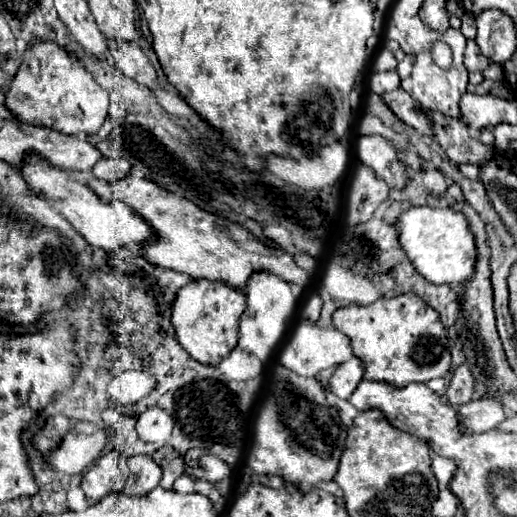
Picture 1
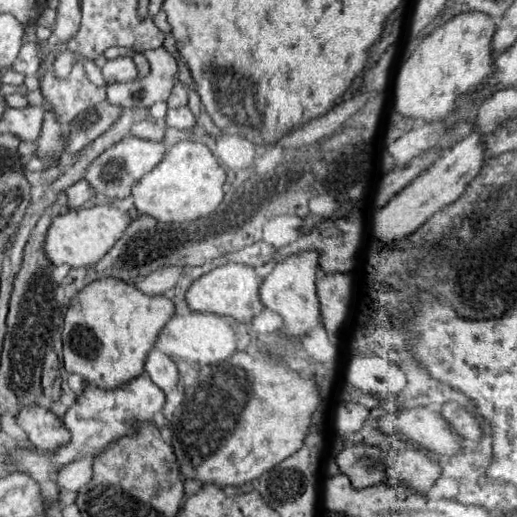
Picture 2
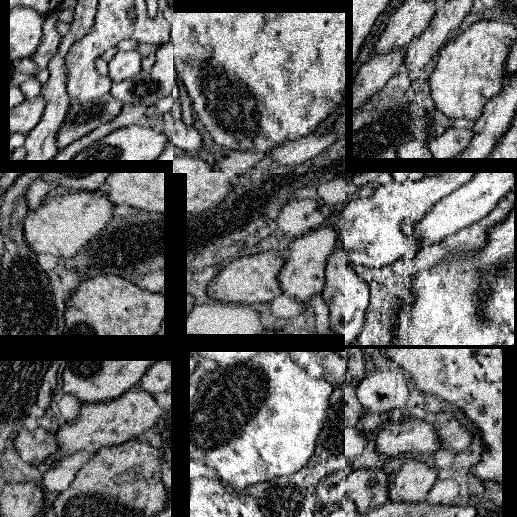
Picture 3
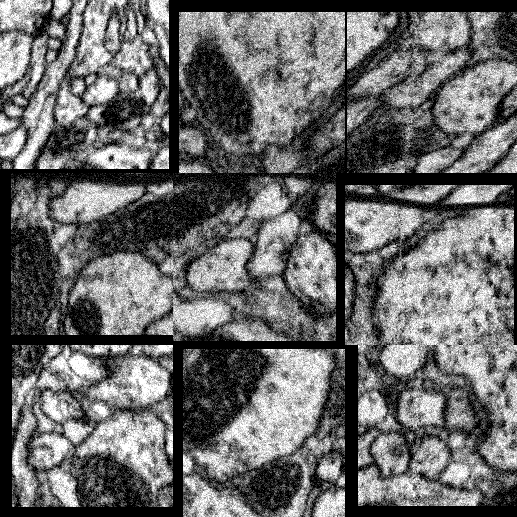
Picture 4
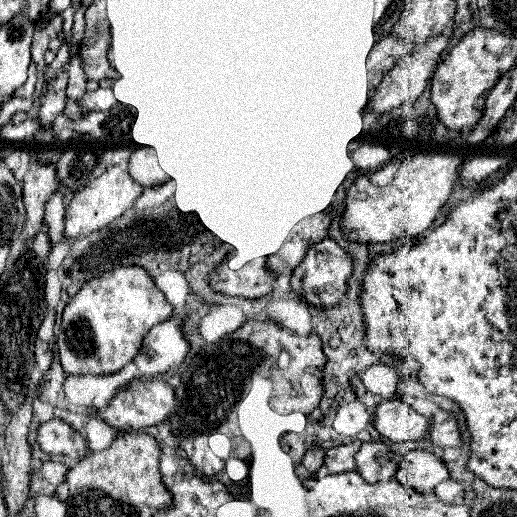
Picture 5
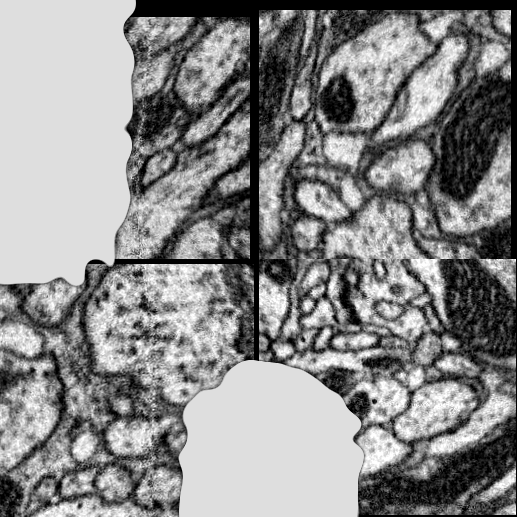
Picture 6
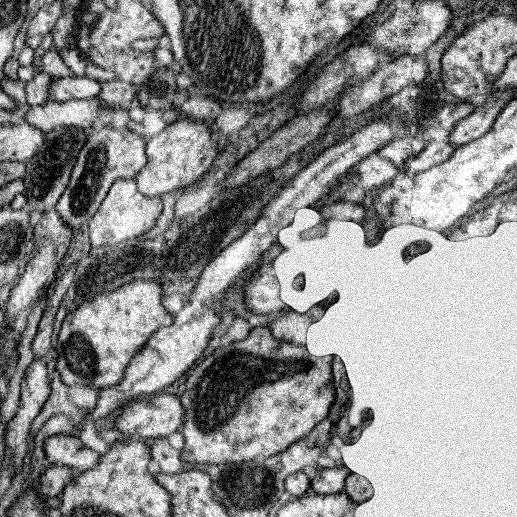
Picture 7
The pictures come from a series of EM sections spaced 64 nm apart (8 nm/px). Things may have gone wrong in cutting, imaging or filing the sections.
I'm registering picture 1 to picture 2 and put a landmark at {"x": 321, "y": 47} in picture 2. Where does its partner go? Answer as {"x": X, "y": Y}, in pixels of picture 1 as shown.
{"x": 209, "y": 60}

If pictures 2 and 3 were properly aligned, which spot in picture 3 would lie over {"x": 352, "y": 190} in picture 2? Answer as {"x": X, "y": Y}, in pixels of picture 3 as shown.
{"x": 345, "y": 187}

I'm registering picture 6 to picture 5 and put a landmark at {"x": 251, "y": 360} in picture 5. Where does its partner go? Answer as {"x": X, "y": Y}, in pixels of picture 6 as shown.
{"x": 506, "y": 111}

